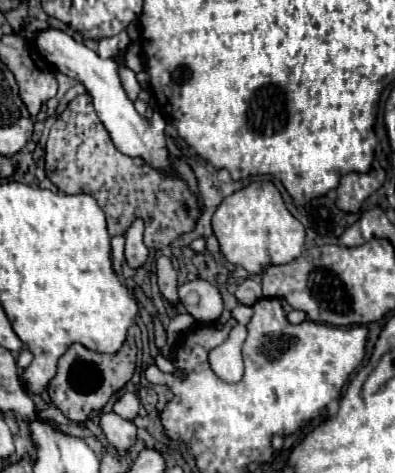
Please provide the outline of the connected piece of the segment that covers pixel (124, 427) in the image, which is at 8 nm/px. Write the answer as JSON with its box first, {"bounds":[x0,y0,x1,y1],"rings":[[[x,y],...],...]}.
{"bounds":[101,413,137,453],"rings":[[[101,413],[101,429],[109,445],[113,445],[119,453],[127,451],[137,435],[137,427],[117,413]]]}

